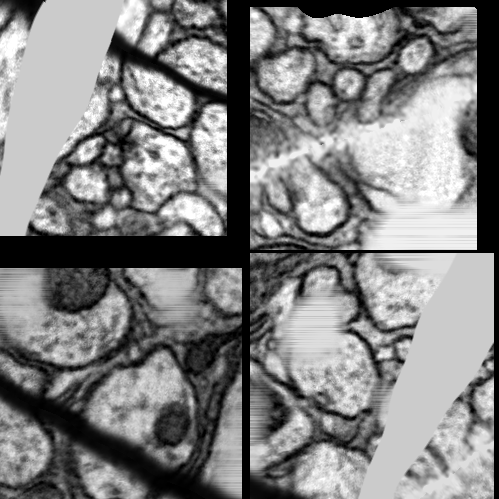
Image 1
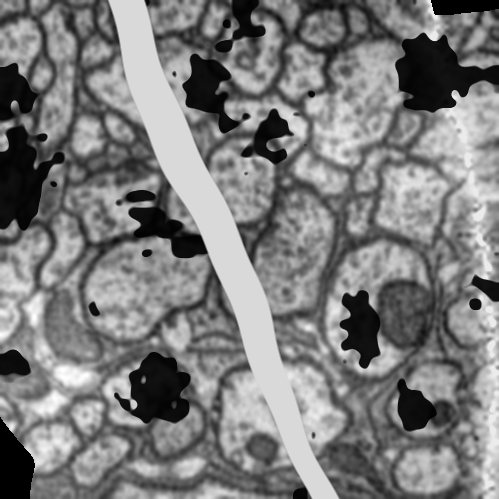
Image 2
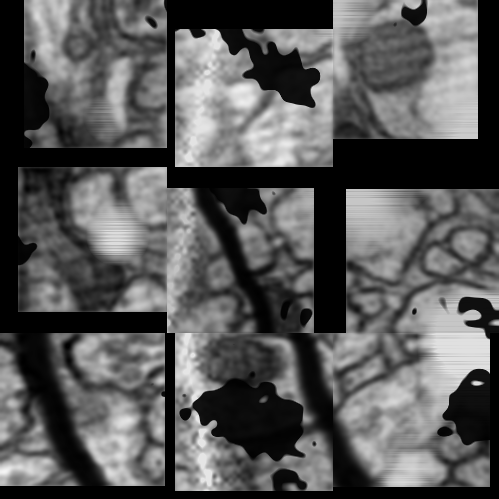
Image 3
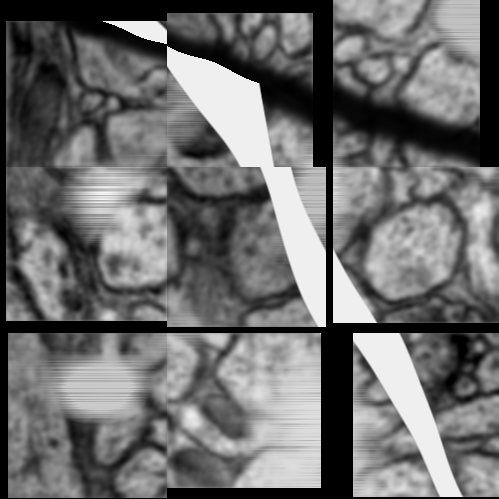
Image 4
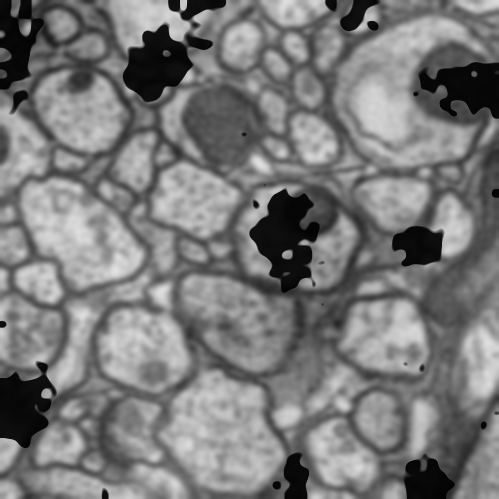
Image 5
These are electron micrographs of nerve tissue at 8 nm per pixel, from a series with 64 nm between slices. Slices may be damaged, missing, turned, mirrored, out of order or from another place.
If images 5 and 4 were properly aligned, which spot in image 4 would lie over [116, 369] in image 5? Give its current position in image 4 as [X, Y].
[436, 275]

